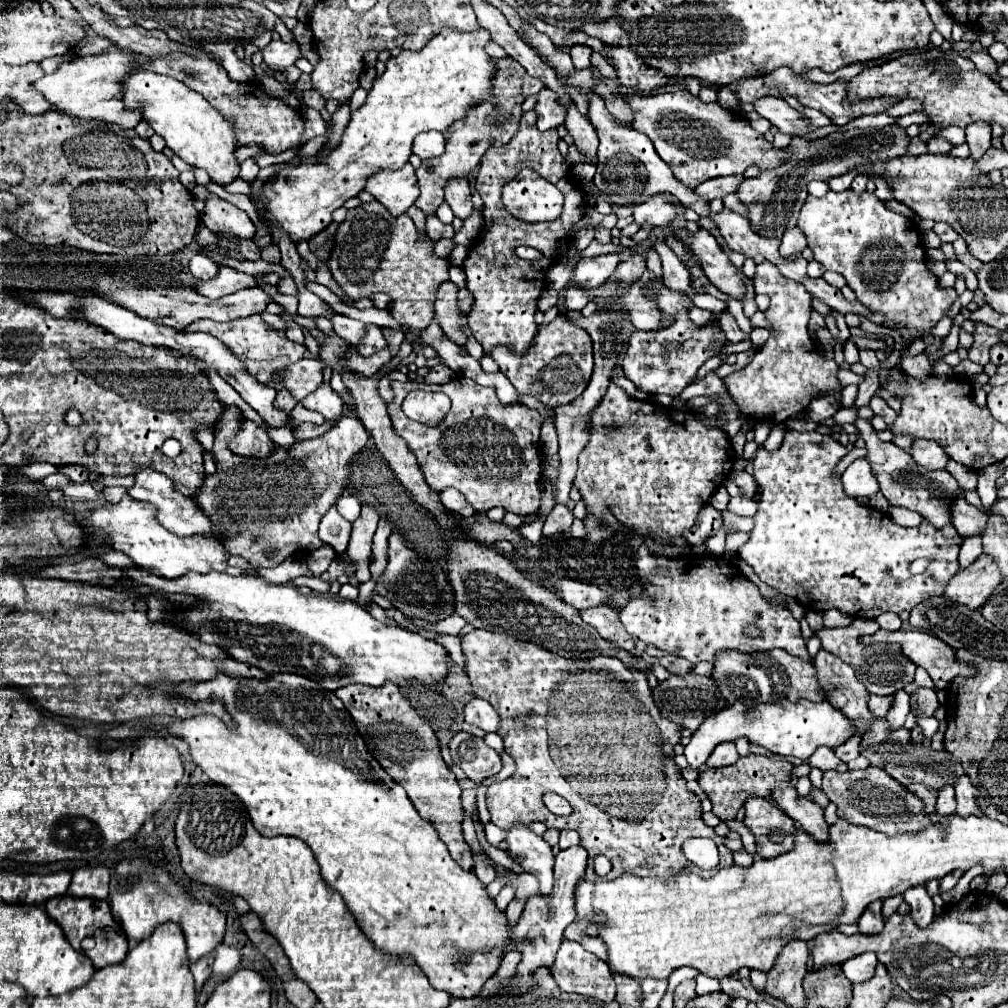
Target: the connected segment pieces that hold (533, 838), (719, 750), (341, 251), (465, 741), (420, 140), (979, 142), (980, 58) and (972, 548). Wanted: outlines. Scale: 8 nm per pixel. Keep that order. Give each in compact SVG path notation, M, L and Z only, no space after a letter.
M513 825L505 837L507 853L519 859L523 871L539 879L541 895L549 895L553 889L553 853L543 837L535 835L529 825Z
M727 741L727 743L719 743L713 753L707 759L707 767L725 767L725 765L733 765L739 759L739 753L735 749L735 743Z
M379 201L361 203L359 207L347 211L347 219L337 229L335 243L333 243L327 265L329 265L329 271L331 271L333 279L337 281L337 285L355 301L363 299L363 297L371 297L375 293L389 295L393 301L393 307L391 307L393 319L397 319L401 325L407 325L415 331L425 329L429 325L429 321L433 319L433 305L435 305L437 287L439 287L439 283L449 279L449 275L447 275L449 261L435 257L433 241L427 237L419 239L417 229L407 215L393 217L387 211L387 207L381 205Z
M459 731L451 737L449 749L453 763L459 765L465 775L477 785L485 777L491 777L501 771L501 757L495 753L495 749L487 747L481 737L473 737L465 731Z
M427 131L427 133L419 133L419 137L415 137L413 141L413 153L419 155L421 159L431 159L431 157L439 157L445 149L445 137L439 131Z
M971 123L967 127L967 145L971 151L971 159L979 159L983 157L983 153L987 153L987 149L991 147L991 127L987 123Z
M973 51L973 53L969 55L969 59L975 63L975 67L977 67L981 73L989 75L993 81L999 81L999 79L1001 79L1001 77L997 75L997 63L989 57L987 51Z
M980 535L971 537L971 539L965 539L965 543L961 545L961 551L959 551L959 569L969 567L982 553L983 548Z

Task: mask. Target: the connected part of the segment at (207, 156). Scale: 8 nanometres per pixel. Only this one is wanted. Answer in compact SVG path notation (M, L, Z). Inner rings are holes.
M131 69L131 73L121 81L123 103L129 111L141 111L141 117L149 127L161 135L167 147L193 167L201 167L217 185L231 183L239 175L239 163L233 157L235 133L233 123L225 121L219 111L215 111L199 93L189 89L185 83L159 75L147 69Z

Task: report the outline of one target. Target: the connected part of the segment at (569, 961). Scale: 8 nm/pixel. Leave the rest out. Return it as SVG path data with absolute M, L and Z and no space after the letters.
M563 939L555 955L555 963L551 965L549 971L563 991L581 993L603 1003L609 1003L609 999L615 999L613 973L607 969L605 961L585 951L581 943Z

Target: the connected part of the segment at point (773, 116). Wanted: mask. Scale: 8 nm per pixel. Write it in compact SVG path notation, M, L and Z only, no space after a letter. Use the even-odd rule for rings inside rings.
M763 97L755 101L755 111L769 119L773 127L777 127L781 133L795 137L795 135L805 135L811 133L811 123L805 119L799 111L789 107L783 99L777 97Z

